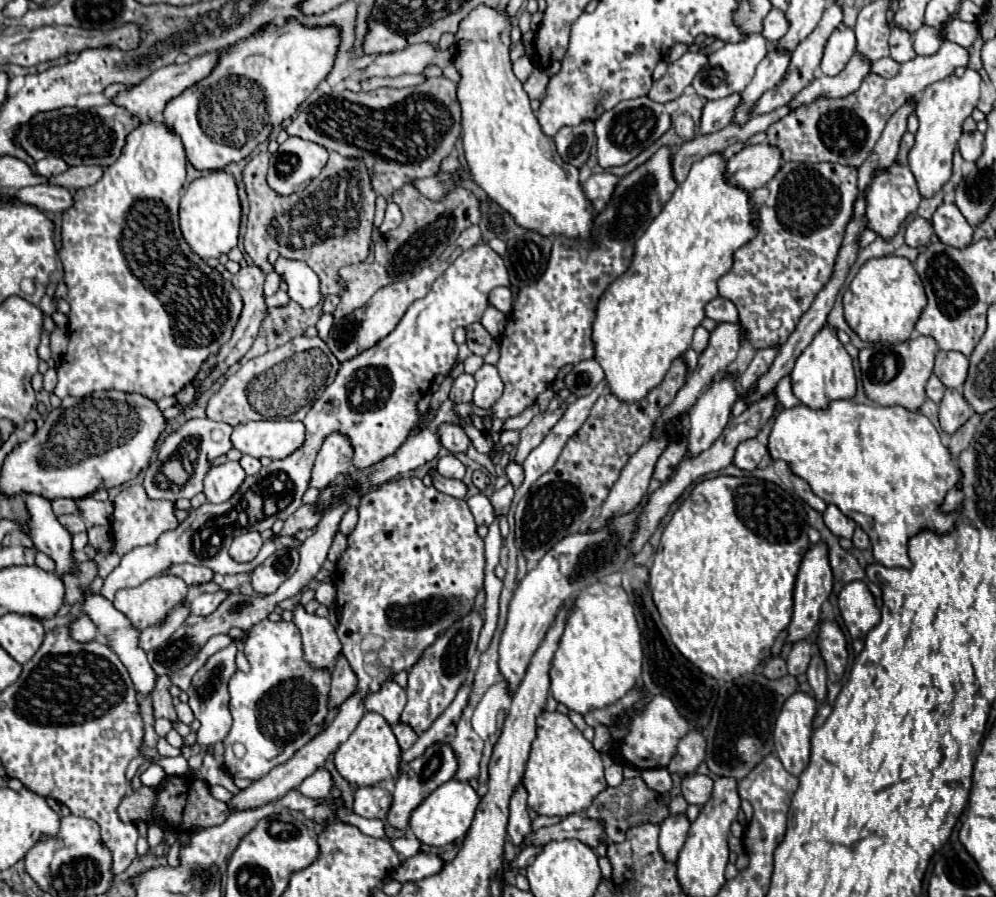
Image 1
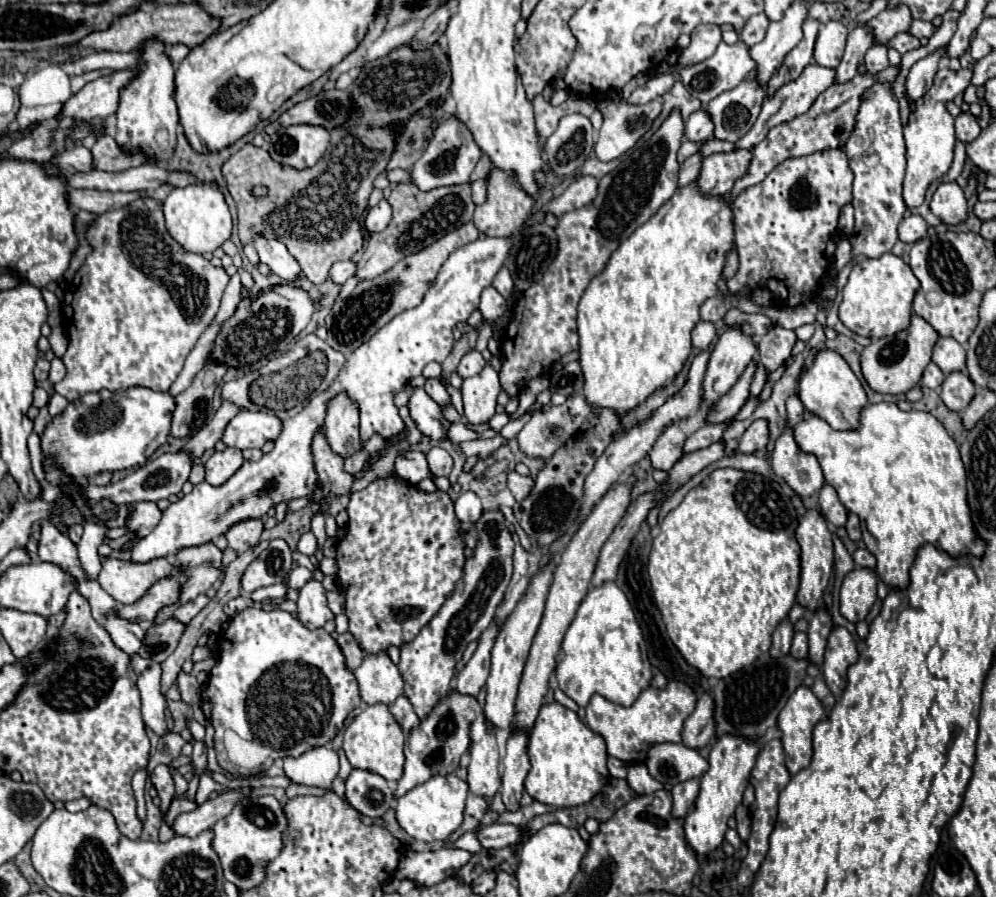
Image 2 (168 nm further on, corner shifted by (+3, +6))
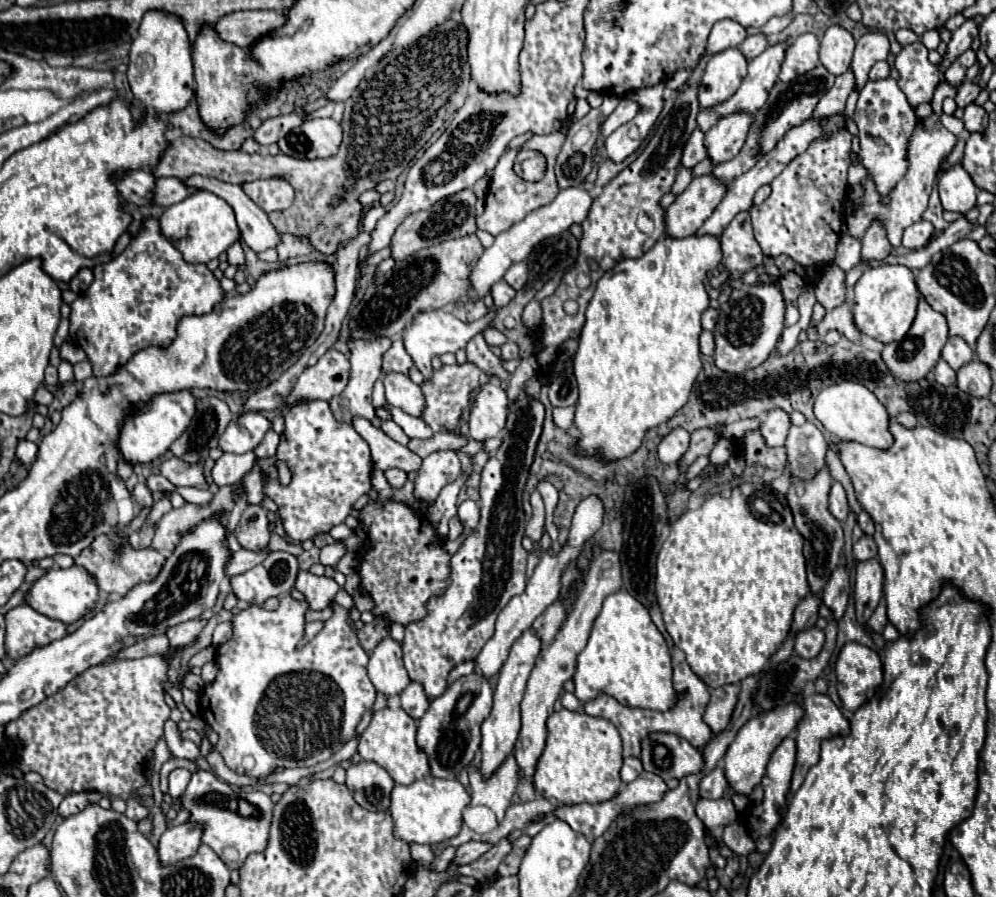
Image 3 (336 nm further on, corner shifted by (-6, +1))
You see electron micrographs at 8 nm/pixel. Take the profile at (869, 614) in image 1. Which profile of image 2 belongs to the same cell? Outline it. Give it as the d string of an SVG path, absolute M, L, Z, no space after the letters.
M854 568L846 574L840 588L840 614L850 622L866 620L876 602L876 574L866 568Z

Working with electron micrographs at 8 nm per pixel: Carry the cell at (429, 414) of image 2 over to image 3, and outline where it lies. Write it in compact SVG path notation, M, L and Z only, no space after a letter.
M403 373L383 375L383 385L385 385L385 397L391 405L401 407L405 413L413 417L419 417L419 411L423 411L423 393L419 391L419 385L415 385Z

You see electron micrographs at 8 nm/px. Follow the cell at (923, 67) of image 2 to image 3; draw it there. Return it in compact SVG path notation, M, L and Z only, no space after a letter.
M975 17L967 19L951 37L949 45L947 45L947 55L943 57L943 65L939 67L939 71L943 73L949 65L951 65L951 59L957 59L963 51L971 49L971 41L973 37L979 33L979 21Z

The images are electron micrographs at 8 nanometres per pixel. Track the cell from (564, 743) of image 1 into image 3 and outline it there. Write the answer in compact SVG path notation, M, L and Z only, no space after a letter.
M561 709L551 713L547 719L547 743L535 765L533 785L537 795L555 799L563 805L597 805L611 799L619 791L623 783L619 777L621 763L621 739L611 721Z

